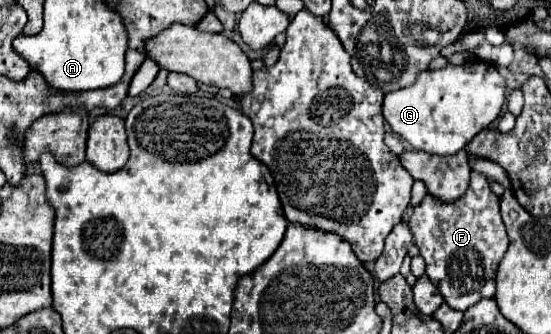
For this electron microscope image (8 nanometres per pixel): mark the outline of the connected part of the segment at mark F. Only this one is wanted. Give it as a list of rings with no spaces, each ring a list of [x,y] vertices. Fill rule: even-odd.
[[[472,172],[466,194],[454,202],[438,202],[438,198],[428,194],[414,208],[408,224],[420,256],[426,260],[426,274],[446,304],[464,312],[482,298],[494,296],[498,264],[508,250],[508,234],[500,216],[500,198],[482,174]]]

